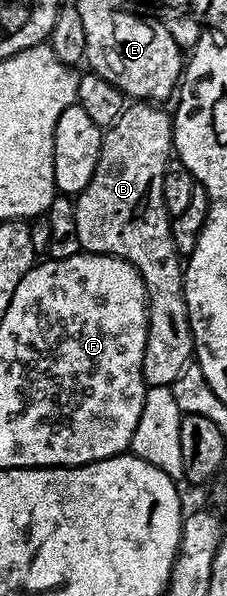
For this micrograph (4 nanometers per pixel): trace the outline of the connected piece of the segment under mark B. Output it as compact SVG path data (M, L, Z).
M132 103L125 108L123 115L113 125L107 126L104 133L102 151L98 155L98 167L94 167L94 175L90 179L90 183L86 183L84 190L75 198L76 230L78 231L81 250L85 253L102 253L110 257L121 257L124 261L129 261L139 271L140 277L144 281L144 291L148 303L148 334L146 335L146 351L142 359L142 375L144 376L145 386L148 387L154 385L167 385L170 387L174 383L174 379L178 379L184 374L184 368L190 364L194 357L192 328L188 322L188 308L184 302L182 258L179 251L174 247L172 222L168 209L164 206L164 200L162 199L162 175L166 171L166 163L174 153L174 146L172 144L172 117L169 114L164 114L160 109L163 108L156 103Z

